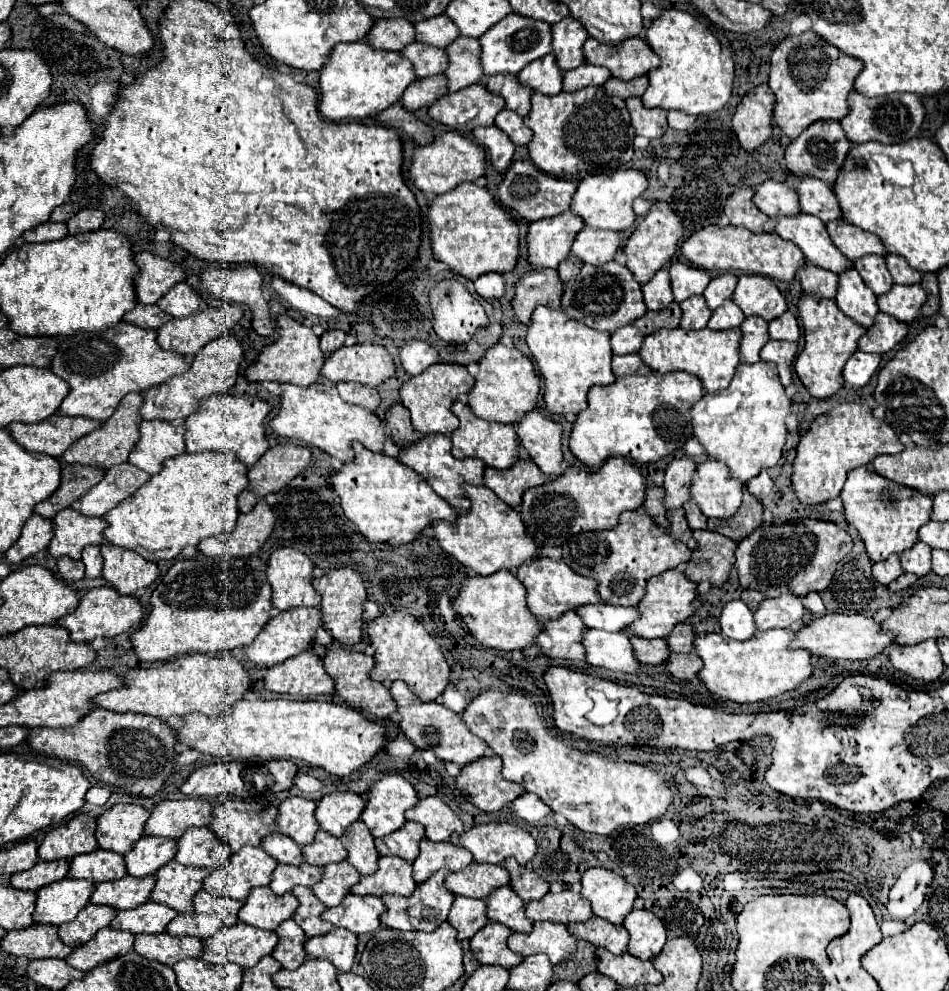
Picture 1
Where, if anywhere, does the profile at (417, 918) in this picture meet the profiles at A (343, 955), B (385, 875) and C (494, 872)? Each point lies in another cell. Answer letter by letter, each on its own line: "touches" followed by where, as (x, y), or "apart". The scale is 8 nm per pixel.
A: apart
B: touches (400, 894)
C: touches (447, 887)

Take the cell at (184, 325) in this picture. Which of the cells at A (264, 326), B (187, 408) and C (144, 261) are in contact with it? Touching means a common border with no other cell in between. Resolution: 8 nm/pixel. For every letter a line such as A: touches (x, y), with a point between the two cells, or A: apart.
A: touches (240, 305)
B: touches (206, 344)
C: apart

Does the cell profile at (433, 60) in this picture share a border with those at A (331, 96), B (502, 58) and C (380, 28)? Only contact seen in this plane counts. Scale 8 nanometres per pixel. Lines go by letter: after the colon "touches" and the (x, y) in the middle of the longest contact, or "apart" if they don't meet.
A: touches (411, 64)
B: apart
C: touches (407, 44)

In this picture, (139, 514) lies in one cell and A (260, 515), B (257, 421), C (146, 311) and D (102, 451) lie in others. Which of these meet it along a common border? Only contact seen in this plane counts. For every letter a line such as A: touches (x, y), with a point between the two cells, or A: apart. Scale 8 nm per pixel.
A: touches (222, 532)
B: touches (241, 461)
C: apart
D: apart

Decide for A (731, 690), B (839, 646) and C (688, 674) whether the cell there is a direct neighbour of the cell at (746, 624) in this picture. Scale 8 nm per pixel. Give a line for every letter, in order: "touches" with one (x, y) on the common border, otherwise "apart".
A: touches (738, 640)
B: apart
C: apart

